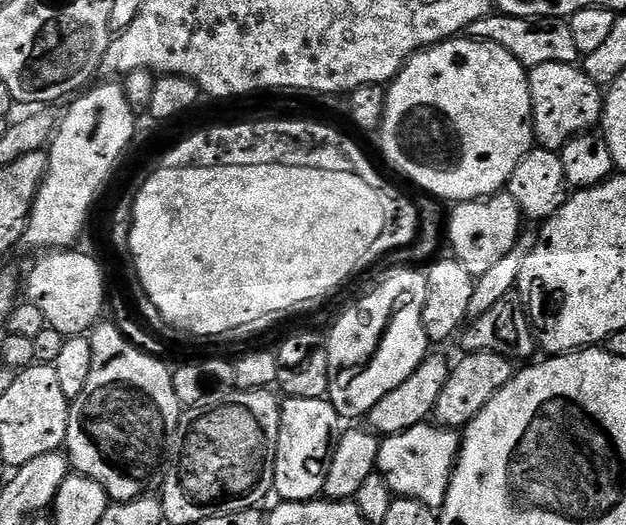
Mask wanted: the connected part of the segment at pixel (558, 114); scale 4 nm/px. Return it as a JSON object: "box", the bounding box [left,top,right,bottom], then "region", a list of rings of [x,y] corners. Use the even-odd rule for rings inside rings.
{"box":[529,63,605,151],"region":[[[545,63],[530,70],[529,80],[531,83],[531,125],[535,129],[535,140],[542,148],[558,151],[567,141],[571,141],[580,133],[594,130],[600,124],[605,97],[600,86],[591,82],[584,75],[582,68],[561,63]]]}

